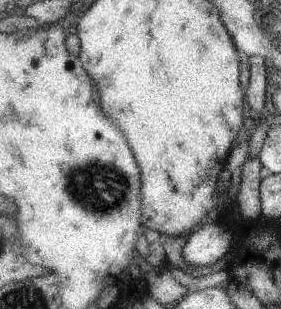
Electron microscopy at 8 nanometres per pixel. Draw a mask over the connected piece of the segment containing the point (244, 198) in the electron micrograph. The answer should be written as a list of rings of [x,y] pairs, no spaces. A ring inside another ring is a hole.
[[[261,157],[248,158],[241,170],[242,180],[237,194],[239,212],[244,220],[257,220],[263,215],[260,188],[265,170]]]

